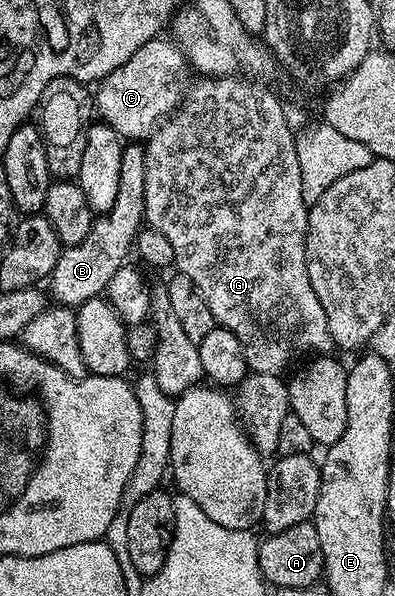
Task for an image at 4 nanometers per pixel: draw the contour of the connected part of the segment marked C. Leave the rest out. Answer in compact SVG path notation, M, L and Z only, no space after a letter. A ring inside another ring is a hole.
M159 38L144 42L124 66L116 66L112 74L108 74L96 88L96 116L101 123L110 124L112 130L122 135L123 141L142 142L149 137L150 133L167 119L179 107L180 95L178 96L178 77L182 78L188 69L188 61L185 52L170 38Z

